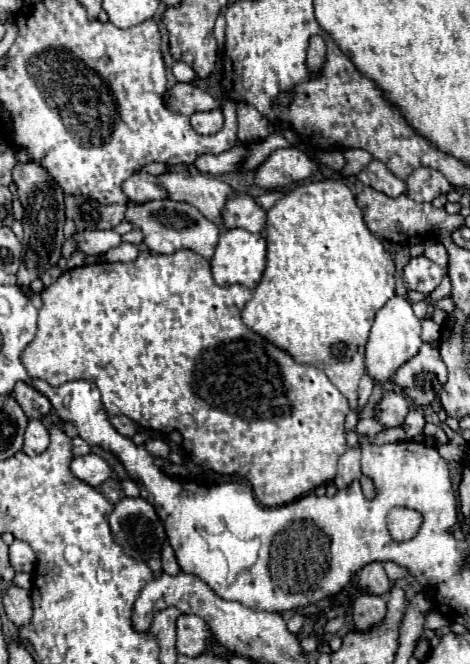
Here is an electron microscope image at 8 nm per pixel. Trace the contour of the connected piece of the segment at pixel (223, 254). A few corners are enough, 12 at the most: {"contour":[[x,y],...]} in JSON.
{"contour":[[242,228],[220,236],[210,264],[218,286],[254,290],[266,240]]}

